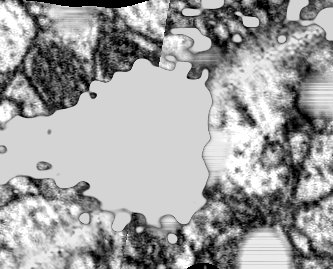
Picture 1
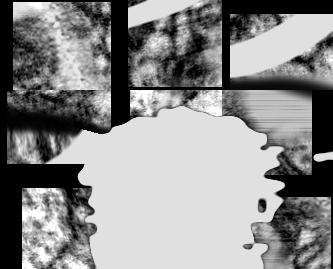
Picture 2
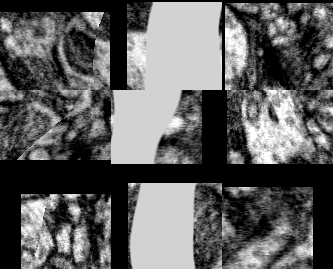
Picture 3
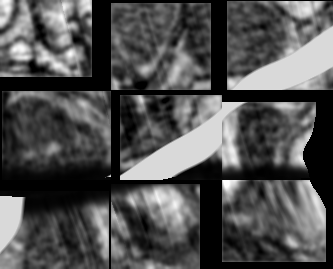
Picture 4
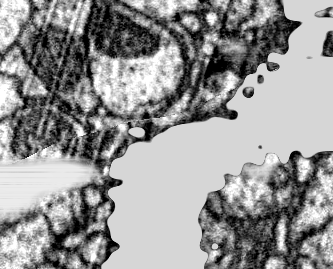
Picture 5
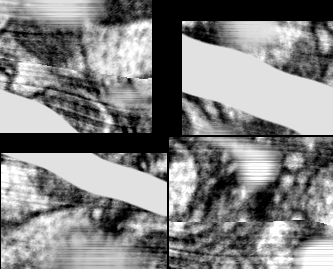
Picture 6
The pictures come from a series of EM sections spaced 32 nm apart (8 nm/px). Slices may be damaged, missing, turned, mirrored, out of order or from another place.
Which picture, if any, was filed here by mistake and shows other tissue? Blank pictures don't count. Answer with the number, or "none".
none

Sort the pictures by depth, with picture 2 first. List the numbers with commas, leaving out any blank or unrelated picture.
2, 4, 1, 5, 6, 3

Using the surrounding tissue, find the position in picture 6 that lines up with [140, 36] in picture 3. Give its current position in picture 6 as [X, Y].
[133, 27]

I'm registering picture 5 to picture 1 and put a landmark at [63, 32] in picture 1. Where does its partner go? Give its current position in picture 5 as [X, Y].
[57, 10]

